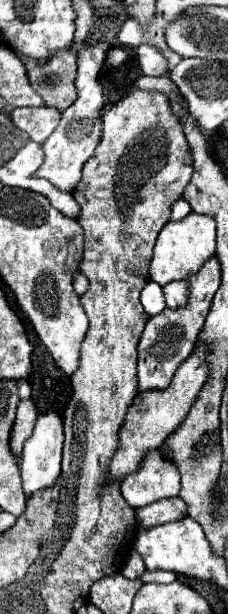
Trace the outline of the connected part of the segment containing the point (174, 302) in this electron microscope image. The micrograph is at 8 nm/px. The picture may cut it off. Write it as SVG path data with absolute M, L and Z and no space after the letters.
M187 279L173 281L173 283L165 285L163 291L165 291L165 303L169 309L185 307L187 299L189 299L189 281Z

